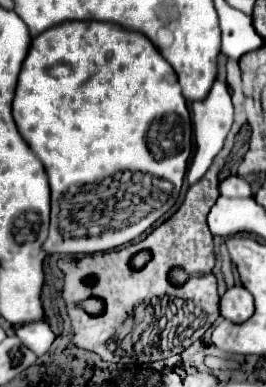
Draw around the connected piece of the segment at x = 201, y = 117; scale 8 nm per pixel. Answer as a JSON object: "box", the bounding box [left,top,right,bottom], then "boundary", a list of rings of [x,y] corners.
{"box":[187,90,233,184],"boundary":[[[211,90],[201,102],[193,102],[195,126],[195,156],[191,160],[187,182],[195,184],[211,166],[217,152],[223,148],[225,136],[233,124],[233,106],[229,90]]]}

